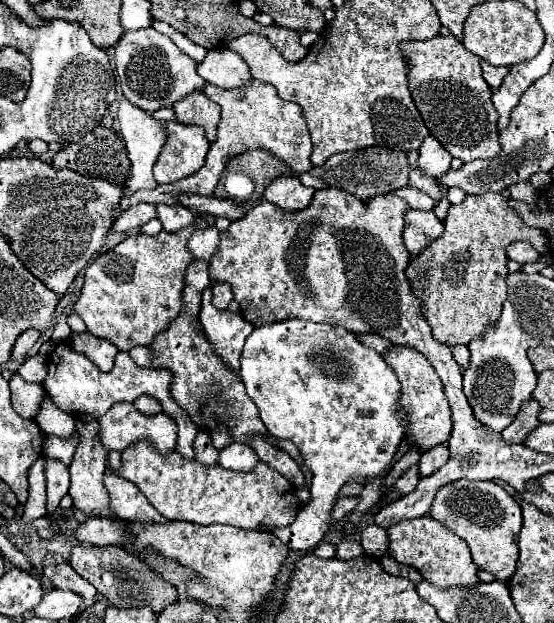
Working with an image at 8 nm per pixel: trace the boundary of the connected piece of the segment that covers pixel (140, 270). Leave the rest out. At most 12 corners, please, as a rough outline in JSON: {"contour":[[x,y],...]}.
{"contour":[[139,233],[85,269],[73,311],[119,351],[181,311],[187,239]]}

